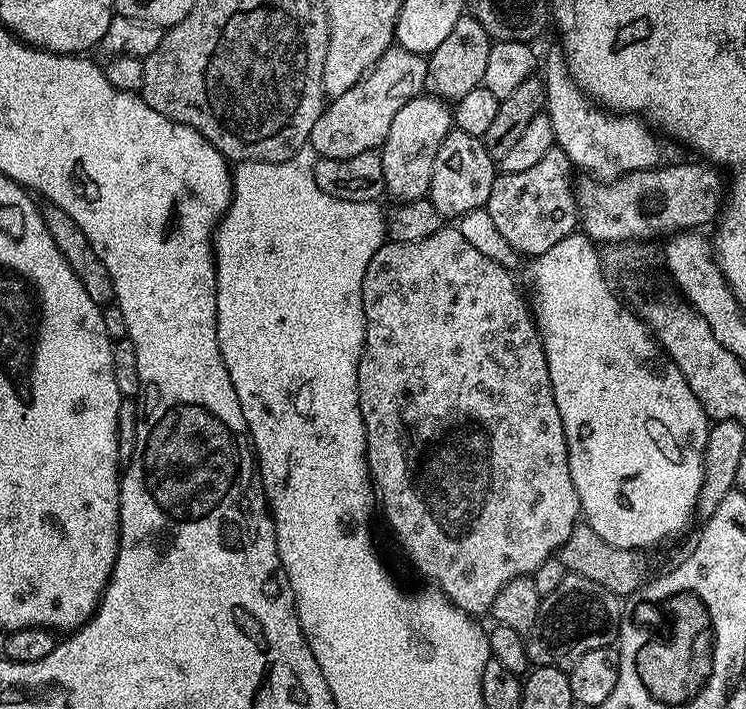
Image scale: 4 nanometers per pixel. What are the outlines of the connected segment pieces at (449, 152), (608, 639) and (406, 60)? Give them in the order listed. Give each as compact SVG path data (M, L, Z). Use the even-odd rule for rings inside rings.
M459 130L446 134L438 155L434 157L434 174L430 174L430 190L427 199L434 202L441 216L459 218L470 210L483 208L490 198L490 190L498 175L497 161L486 150L483 139Z
M565 574L562 582L555 590L550 590L550 594L546 594L540 601L538 606L538 618L534 622L534 626L528 629L526 633L526 643L528 645L528 658L535 667L538 668L562 668L571 669L574 662L578 662L578 658L582 658L582 654L586 654L586 650L598 650L599 648L607 648L617 643L620 634L620 610L622 607L621 597L614 595L610 590L606 590L606 586L598 586L598 582L590 582L590 578L582 578L581 576L573 576Z
M399 46L387 48L364 79L350 86L346 94L335 97L325 107L318 122L314 122L308 144L317 157L326 158L354 158L354 154L366 154L383 148L398 110L425 91L427 73L428 62L421 53Z

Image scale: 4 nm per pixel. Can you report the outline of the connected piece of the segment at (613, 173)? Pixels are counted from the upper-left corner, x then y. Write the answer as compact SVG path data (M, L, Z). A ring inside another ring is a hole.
M553 46L542 60L544 102L548 117L554 122L556 147L561 148L577 169L597 180L616 180L628 172L655 168L661 163L660 148L652 137L653 129L641 117L610 112L600 107L574 82L564 57L564 49Z

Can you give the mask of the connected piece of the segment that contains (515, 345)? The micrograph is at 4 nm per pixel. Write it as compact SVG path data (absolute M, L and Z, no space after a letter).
M445 226L419 242L385 242L378 254L370 258L366 278L362 278L364 349L358 366L358 398L366 426L368 475L372 477L378 508L384 511L384 520L404 547L409 562L428 579L425 581L439 588L451 604L458 605L473 618L483 617L483 612L484 615L491 613L494 598L506 582L536 572L542 562L557 555L582 516L578 490L574 490L574 478L570 478L562 414L558 414L558 402L554 402L554 390L550 386L544 341L540 339L529 301L528 304L524 301L508 270L494 258L486 258L482 250L470 246L462 238L459 227Z

